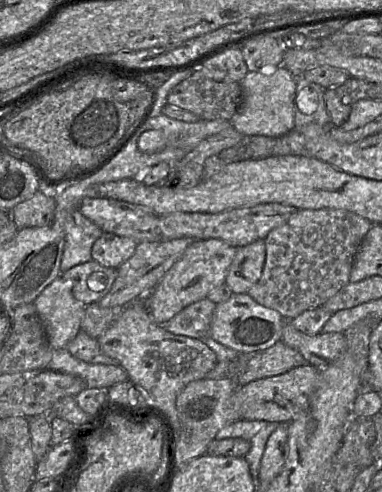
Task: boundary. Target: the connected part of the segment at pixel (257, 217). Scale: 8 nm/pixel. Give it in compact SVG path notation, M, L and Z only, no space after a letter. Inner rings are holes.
M85 197L81 202L80 211L104 233L128 237L137 243L164 242L178 238L191 238L195 241L215 238L234 247L241 247L265 239L271 230L284 225L299 209L281 203L263 203L220 213L176 212L159 215L147 207L121 200Z

